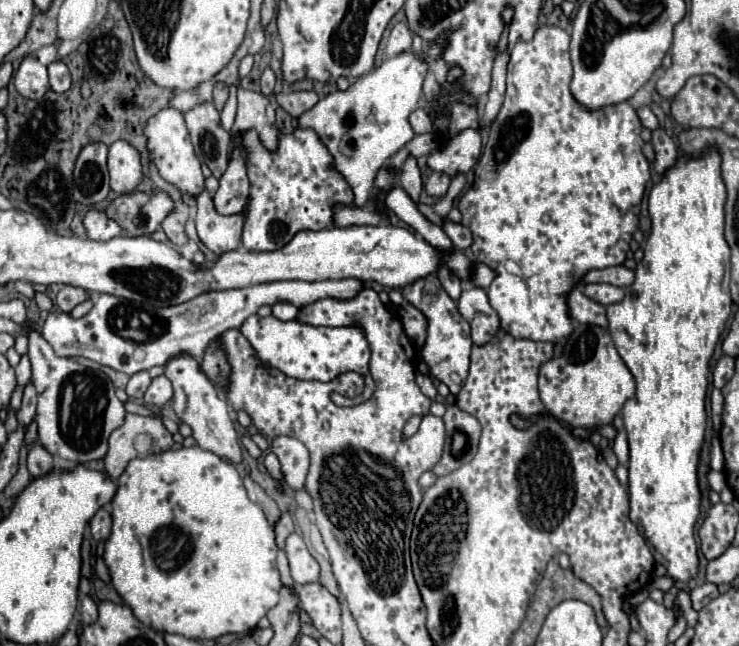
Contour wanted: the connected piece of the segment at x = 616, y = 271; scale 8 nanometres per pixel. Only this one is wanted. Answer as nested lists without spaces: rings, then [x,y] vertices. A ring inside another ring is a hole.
[[[609,266],[609,268],[603,268],[603,270],[591,270],[583,278],[583,284],[589,284],[589,282],[607,282],[607,284],[625,288],[625,286],[629,286],[633,282],[633,278],[635,278],[633,270],[629,270],[625,266]]]

